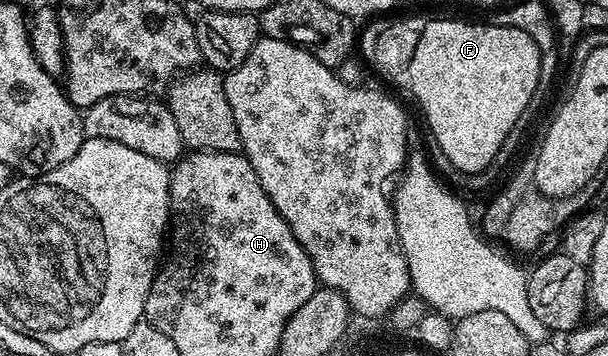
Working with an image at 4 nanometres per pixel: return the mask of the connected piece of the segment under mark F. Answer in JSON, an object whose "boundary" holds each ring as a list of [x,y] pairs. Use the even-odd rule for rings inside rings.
{"boundary":[[[437,18],[430,20],[430,30],[426,30],[426,38],[422,38],[422,46],[418,46],[418,54],[414,54],[414,90],[418,90],[418,95],[413,98],[416,106],[422,109],[422,114],[426,117],[426,122],[430,125],[429,137],[440,144],[441,151],[452,160],[452,164],[466,175],[480,174],[482,171],[491,169],[495,165],[495,158],[500,152],[505,138],[512,131],[513,126],[520,118],[520,114],[531,109],[530,101],[534,98],[534,93],[538,90],[538,81],[544,77],[542,68],[542,57],[528,32],[520,32],[520,28],[511,26],[492,26],[485,21],[482,22],[457,22],[454,18]]]}

